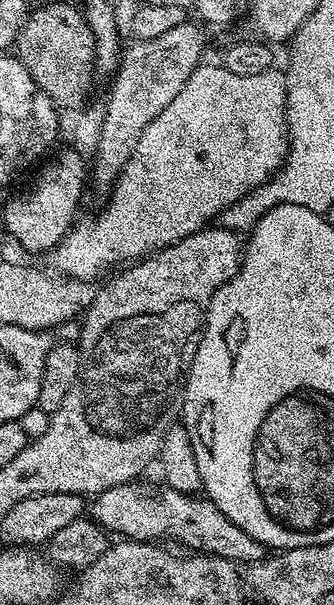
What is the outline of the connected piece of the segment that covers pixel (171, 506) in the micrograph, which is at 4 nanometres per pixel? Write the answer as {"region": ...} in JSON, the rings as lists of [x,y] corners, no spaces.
{"region":[[[130,482],[120,484],[111,490],[103,490],[91,504],[91,516],[96,520],[102,528],[110,533],[116,534],[118,537],[127,540],[143,540],[146,542],[169,542],[165,540],[178,540],[182,544],[182,549],[196,550],[201,554],[210,556],[222,556],[228,560],[238,562],[260,562],[266,559],[267,549],[255,538],[251,538],[251,534],[247,534],[243,530],[239,530],[239,526],[235,526],[220,510],[210,502],[208,498],[198,498],[196,495],[180,492],[168,486],[160,486],[161,488],[148,488],[142,482]]]}

